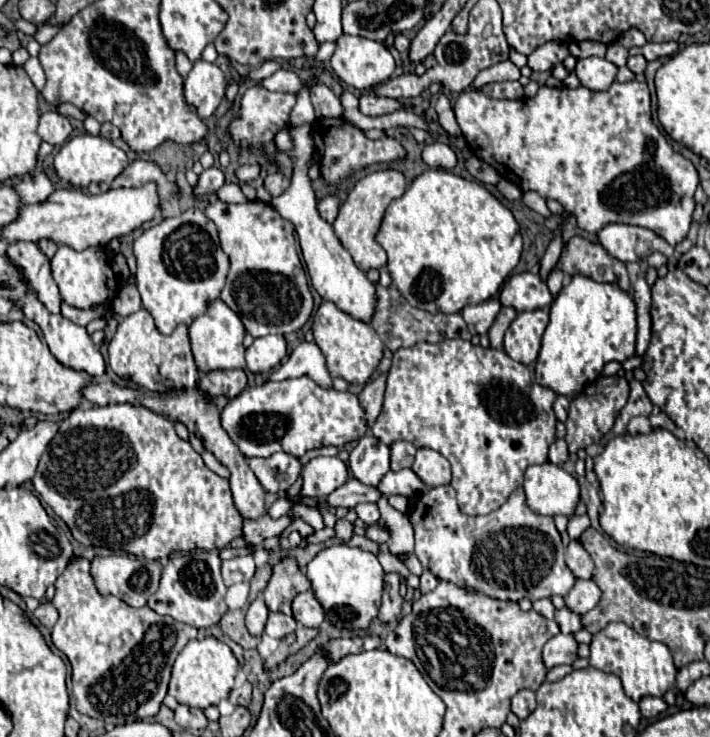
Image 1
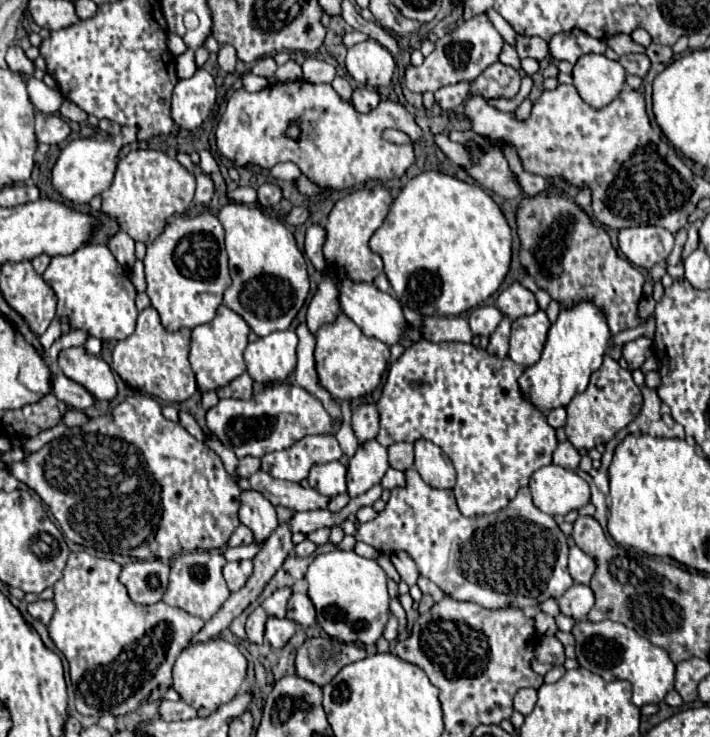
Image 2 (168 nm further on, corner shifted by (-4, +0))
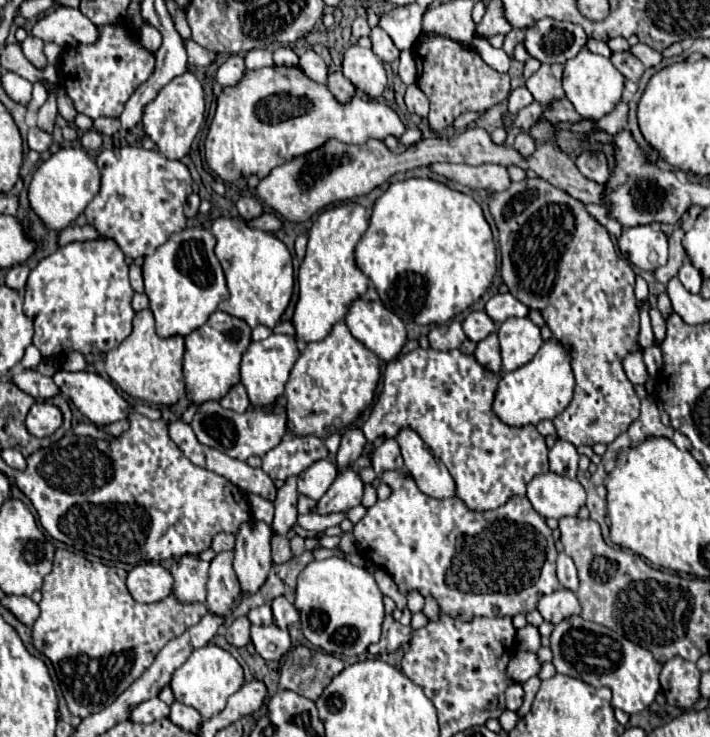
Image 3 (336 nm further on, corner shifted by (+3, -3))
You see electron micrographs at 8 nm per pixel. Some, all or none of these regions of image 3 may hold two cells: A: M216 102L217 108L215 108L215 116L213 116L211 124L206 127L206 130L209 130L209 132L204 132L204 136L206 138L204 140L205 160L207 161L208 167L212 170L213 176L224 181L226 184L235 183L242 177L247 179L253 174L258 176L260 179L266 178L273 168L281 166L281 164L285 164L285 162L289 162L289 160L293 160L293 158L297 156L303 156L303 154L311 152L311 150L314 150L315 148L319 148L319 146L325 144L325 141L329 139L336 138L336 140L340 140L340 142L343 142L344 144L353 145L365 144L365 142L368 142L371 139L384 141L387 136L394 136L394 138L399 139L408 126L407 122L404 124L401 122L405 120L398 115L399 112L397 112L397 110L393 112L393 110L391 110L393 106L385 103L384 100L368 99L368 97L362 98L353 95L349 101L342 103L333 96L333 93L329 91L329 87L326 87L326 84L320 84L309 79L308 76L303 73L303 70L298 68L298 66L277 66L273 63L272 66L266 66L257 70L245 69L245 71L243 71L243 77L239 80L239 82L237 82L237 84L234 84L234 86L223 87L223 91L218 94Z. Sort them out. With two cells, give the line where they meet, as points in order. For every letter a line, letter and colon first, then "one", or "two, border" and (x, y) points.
A: one

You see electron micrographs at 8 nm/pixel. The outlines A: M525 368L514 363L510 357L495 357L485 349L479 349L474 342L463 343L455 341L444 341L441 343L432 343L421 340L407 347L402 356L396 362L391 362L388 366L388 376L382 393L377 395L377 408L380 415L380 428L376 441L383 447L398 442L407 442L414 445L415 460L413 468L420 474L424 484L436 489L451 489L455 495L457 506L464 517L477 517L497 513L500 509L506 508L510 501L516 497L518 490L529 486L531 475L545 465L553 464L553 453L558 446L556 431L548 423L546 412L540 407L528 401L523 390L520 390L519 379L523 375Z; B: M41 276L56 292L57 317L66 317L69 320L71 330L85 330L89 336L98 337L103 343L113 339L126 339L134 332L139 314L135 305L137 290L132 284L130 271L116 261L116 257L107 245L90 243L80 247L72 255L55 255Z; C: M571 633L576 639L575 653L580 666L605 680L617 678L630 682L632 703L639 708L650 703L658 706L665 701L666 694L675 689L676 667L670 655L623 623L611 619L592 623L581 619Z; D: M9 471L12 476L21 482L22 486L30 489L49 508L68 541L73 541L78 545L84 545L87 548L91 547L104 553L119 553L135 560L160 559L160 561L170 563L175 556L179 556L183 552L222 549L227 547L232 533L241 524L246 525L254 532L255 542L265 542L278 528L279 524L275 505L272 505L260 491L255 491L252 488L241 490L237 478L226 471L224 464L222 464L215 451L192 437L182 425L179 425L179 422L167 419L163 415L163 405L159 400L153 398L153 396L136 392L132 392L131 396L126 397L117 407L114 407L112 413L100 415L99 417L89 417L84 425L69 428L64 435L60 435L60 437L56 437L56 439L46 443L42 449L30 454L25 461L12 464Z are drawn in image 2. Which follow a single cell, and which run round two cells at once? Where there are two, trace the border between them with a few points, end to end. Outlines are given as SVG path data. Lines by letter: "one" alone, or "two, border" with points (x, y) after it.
A: two, border (412, 443), (418, 439), (430, 440), (446, 455), (455, 468), (456, 482), (453, 489)
B: one
C: one
D: two, border (241, 490), (238, 508), (240, 524)

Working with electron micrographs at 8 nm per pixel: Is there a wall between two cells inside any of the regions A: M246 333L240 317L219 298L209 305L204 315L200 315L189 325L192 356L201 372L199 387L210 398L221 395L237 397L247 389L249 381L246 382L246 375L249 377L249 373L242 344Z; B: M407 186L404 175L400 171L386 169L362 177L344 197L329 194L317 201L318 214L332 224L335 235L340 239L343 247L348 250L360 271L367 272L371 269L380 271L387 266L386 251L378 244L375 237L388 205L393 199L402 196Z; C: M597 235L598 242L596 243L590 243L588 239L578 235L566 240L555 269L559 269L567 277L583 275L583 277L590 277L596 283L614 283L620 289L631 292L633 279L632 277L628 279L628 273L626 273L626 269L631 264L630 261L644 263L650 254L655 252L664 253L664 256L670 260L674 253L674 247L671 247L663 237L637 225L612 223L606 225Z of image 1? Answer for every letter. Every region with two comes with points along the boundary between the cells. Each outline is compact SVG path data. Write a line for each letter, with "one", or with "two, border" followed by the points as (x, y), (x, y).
A: two, border (246, 371), (241, 368), (228, 370), (210, 369), (201, 374)
B: two, border (342, 197), (337, 210), (332, 223)
C: two, border (598, 242), (615, 258), (628, 265)

